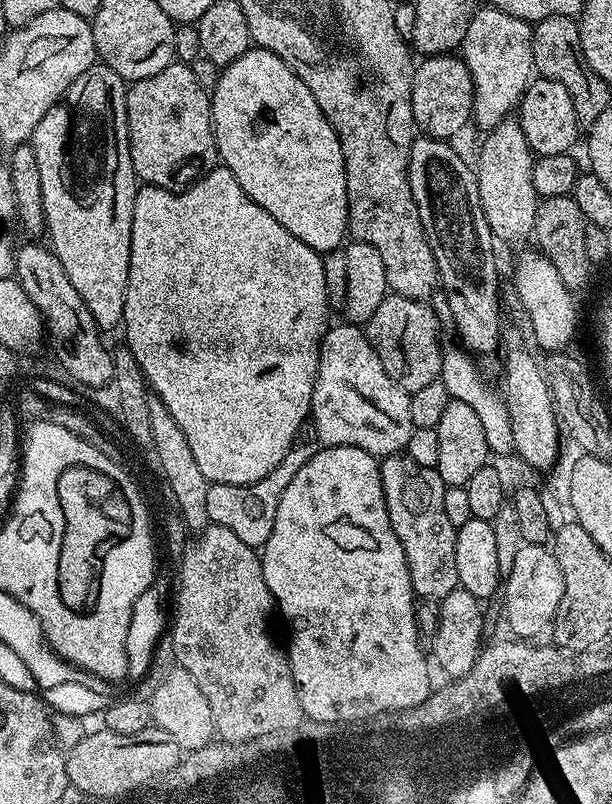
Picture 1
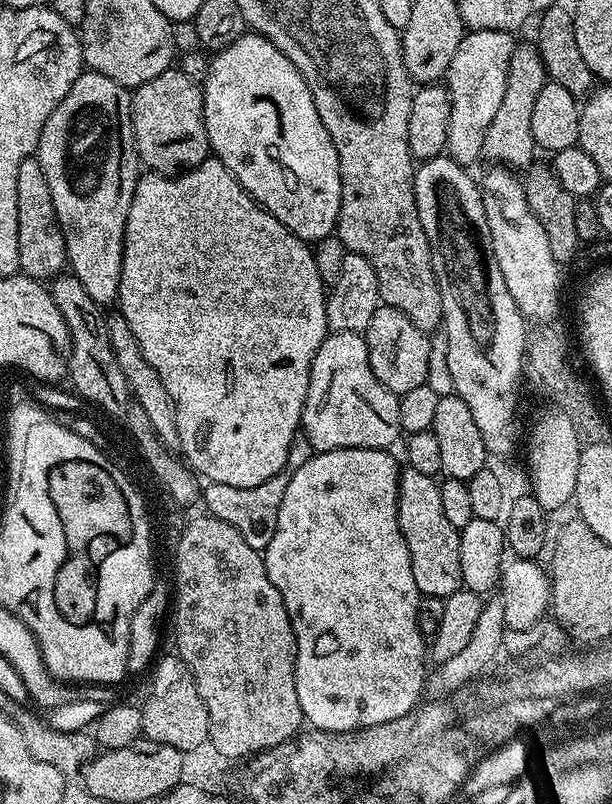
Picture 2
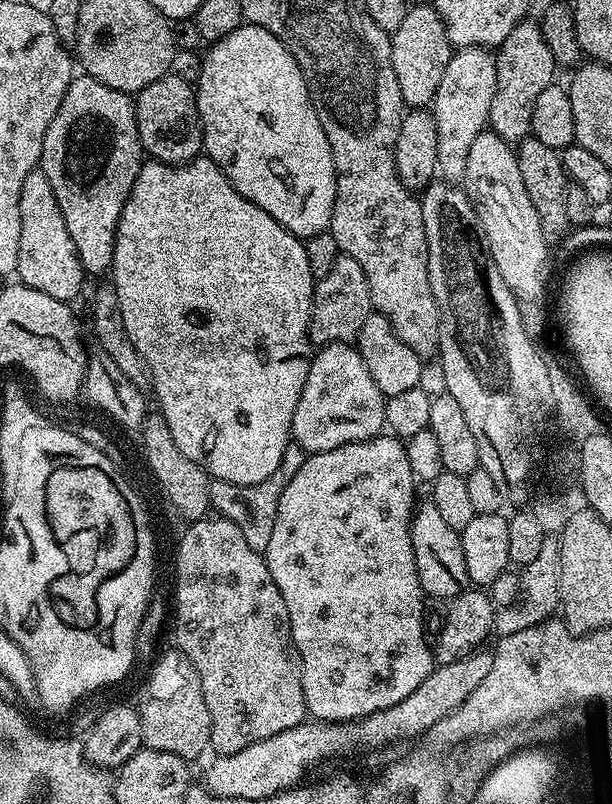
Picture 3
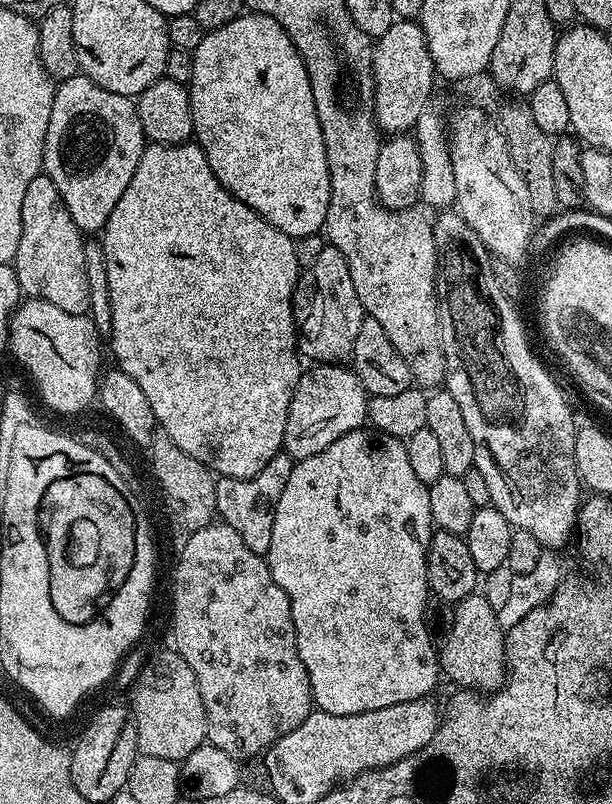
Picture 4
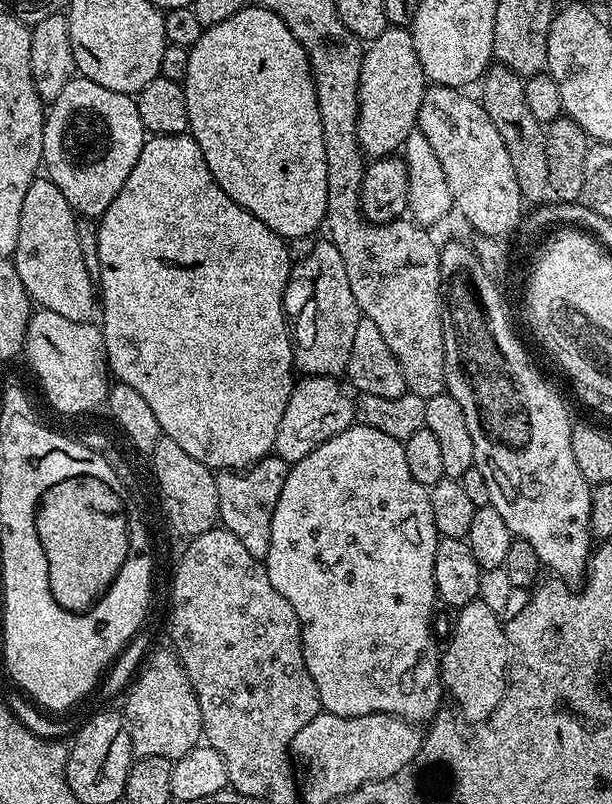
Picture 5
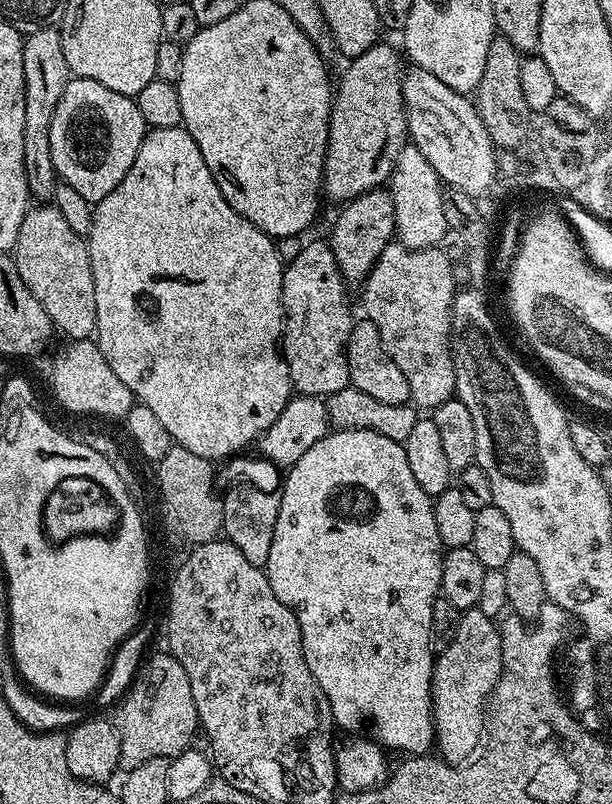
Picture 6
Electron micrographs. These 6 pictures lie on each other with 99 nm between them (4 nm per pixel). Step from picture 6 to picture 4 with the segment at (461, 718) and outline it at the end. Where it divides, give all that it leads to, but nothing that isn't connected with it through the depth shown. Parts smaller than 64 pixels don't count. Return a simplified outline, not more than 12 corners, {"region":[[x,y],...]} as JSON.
{"region":[[482,594],[455,605],[440,666],[464,688],[506,679],[505,629]]}

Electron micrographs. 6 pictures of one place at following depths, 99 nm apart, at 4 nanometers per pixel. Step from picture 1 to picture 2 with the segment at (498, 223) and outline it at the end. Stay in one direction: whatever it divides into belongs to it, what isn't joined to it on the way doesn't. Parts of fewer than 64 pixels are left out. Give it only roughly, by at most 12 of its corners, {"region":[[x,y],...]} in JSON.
{"region":[[517,43],[484,156],[527,169],[530,121],[549,83],[535,43]]}

